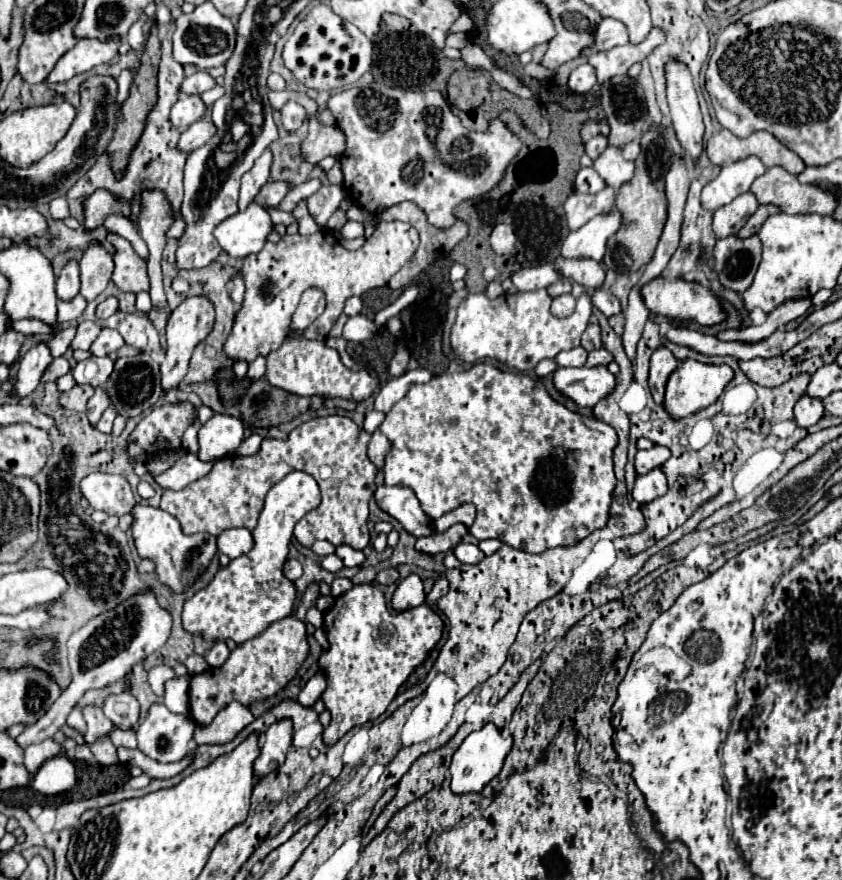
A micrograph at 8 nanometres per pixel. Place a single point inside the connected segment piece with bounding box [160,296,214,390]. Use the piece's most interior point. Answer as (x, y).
(192, 321)

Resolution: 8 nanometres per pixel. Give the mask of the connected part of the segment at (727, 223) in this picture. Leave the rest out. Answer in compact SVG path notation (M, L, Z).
M752 192L740 194L730 204L718 208L714 212L714 222L712 222L712 230L714 230L716 238L726 238L730 234L738 234L738 230L756 212L756 208L758 208L758 200Z

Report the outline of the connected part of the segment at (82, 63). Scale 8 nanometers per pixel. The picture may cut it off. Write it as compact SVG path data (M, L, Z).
M82 38L72 50L68 50L54 66L48 82L66 82L76 74L88 72L98 64L110 62L118 54L120 38L108 38L108 42L96 42L96 38Z

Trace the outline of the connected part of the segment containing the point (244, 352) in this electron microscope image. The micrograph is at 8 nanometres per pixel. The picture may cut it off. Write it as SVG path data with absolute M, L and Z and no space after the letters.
M380 222L378 228L374 230L374 234L366 240L366 244L360 248L360 250L346 250L332 232L328 230L318 230L310 236L302 236L302 234L284 234L278 242L266 242L264 248L256 254L250 254L244 258L244 268L240 270L244 282L246 282L246 294L244 294L244 304L240 308L240 312L236 314L236 320L234 320L234 328L232 328L232 334L228 336L226 344L224 344L224 352L232 358L232 360L246 360L246 362L252 362L256 356L266 356L268 352L272 350L278 350L284 340L288 338L288 334L292 334L292 314L298 306L298 300L300 300L300 294L310 288L310 286L316 286L320 288L324 294L326 294L326 310L324 314L318 316L318 320L312 322L312 326L308 326L304 330L304 338L312 338L312 340L326 340L332 324L336 322L336 318L342 314L342 306L344 306L344 300L350 298L350 296L362 296L366 290L372 290L372 288L378 288L378 286L384 286L388 284L390 276L394 276L410 258L412 254L416 252L420 244L420 238L416 234L416 228L414 226L408 226L404 222Z

